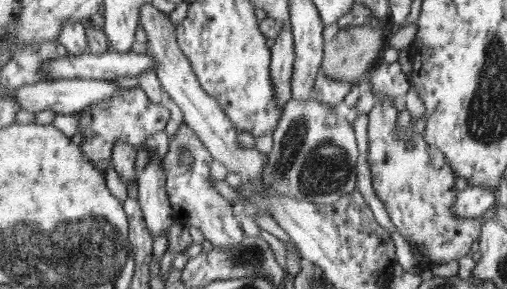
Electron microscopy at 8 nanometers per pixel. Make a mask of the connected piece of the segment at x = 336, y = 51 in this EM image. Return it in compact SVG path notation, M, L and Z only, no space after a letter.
M366 24L340 28L334 38L323 47L321 71L334 79L358 83L358 79L374 65L374 57L378 57L380 53L380 43L382 43L380 33L382 32L384 32L384 24L377 27Z

